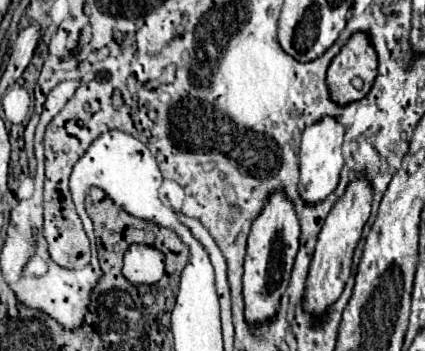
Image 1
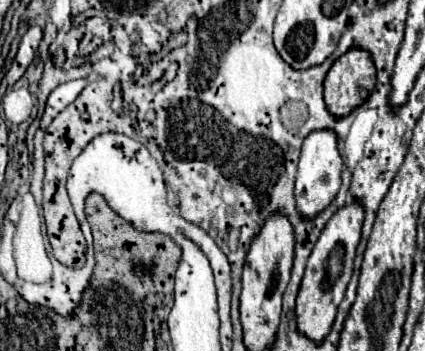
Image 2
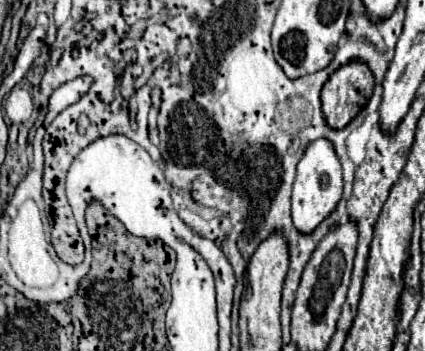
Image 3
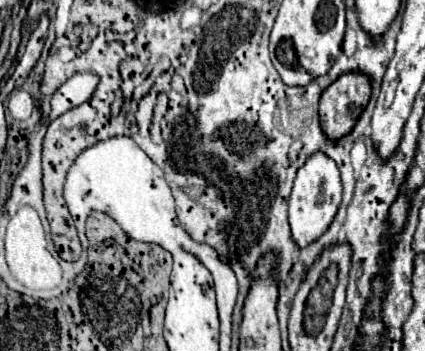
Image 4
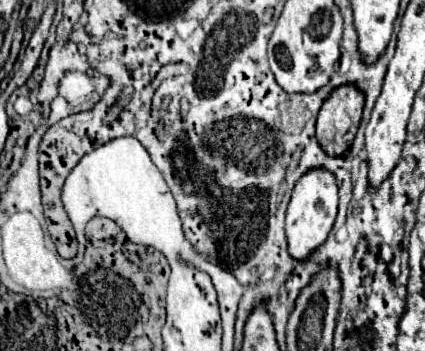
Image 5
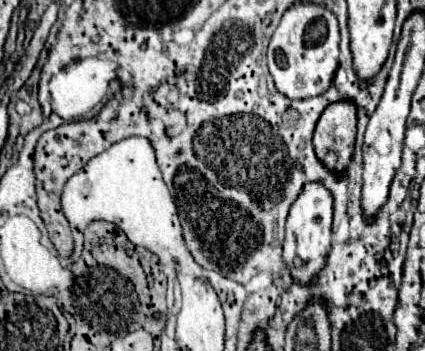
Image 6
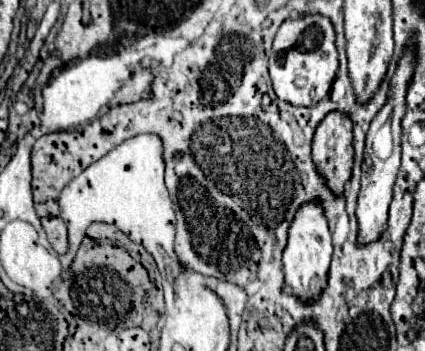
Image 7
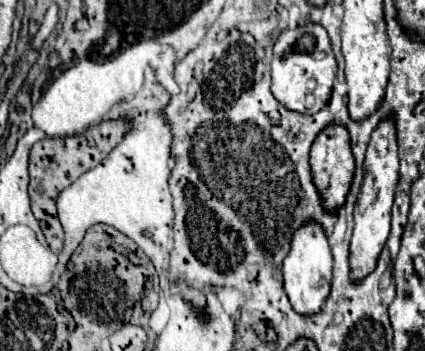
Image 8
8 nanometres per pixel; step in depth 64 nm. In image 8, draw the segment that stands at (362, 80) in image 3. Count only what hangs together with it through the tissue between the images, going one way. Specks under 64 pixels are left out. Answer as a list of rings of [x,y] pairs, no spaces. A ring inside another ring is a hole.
[[[330,124],[316,136],[312,144],[312,152],[310,152],[310,166],[312,166],[314,184],[318,186],[318,192],[324,198],[326,208],[328,210],[340,208],[346,200],[346,194],[352,184],[352,176],[354,176],[354,156],[350,148],[350,136],[344,126]]]

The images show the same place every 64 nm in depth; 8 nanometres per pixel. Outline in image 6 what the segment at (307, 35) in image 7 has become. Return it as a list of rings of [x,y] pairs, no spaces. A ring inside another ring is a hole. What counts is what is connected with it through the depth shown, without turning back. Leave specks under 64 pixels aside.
[[[294,2],[284,12],[268,46],[268,68],[276,88],[288,98],[312,98],[322,94],[338,68],[338,44],[340,30],[332,10],[316,2]]]

